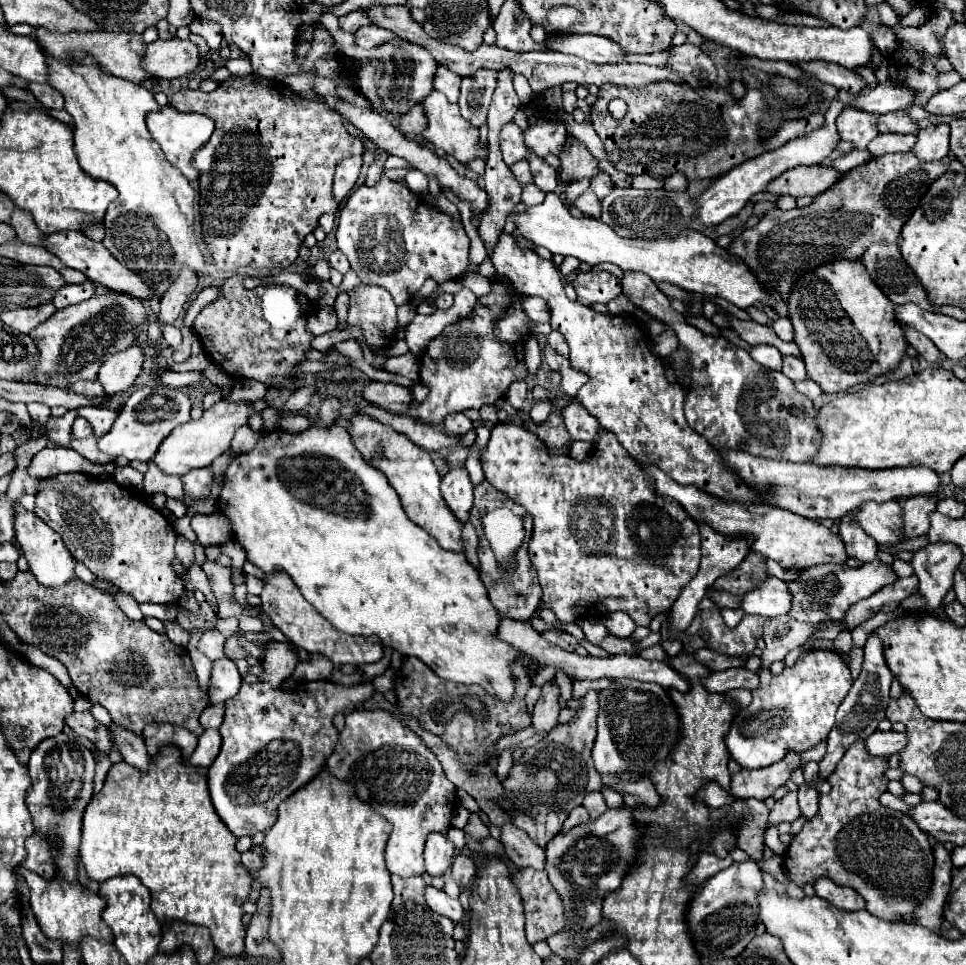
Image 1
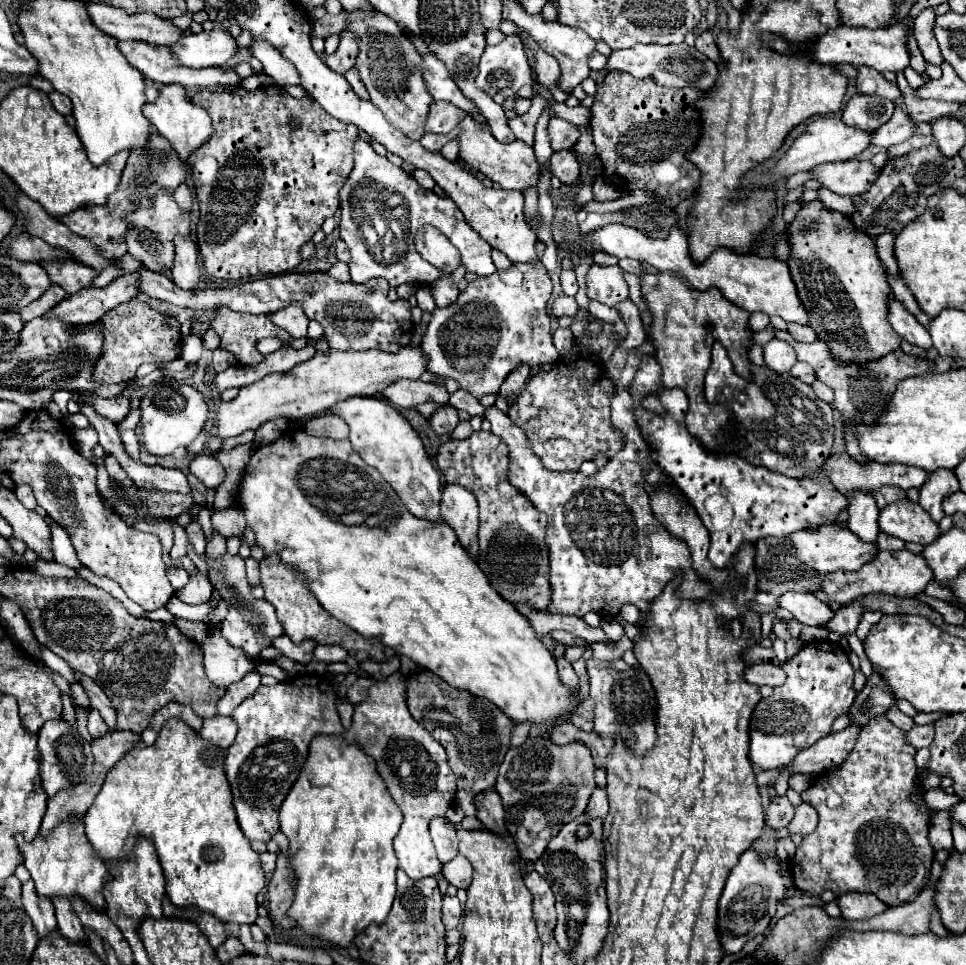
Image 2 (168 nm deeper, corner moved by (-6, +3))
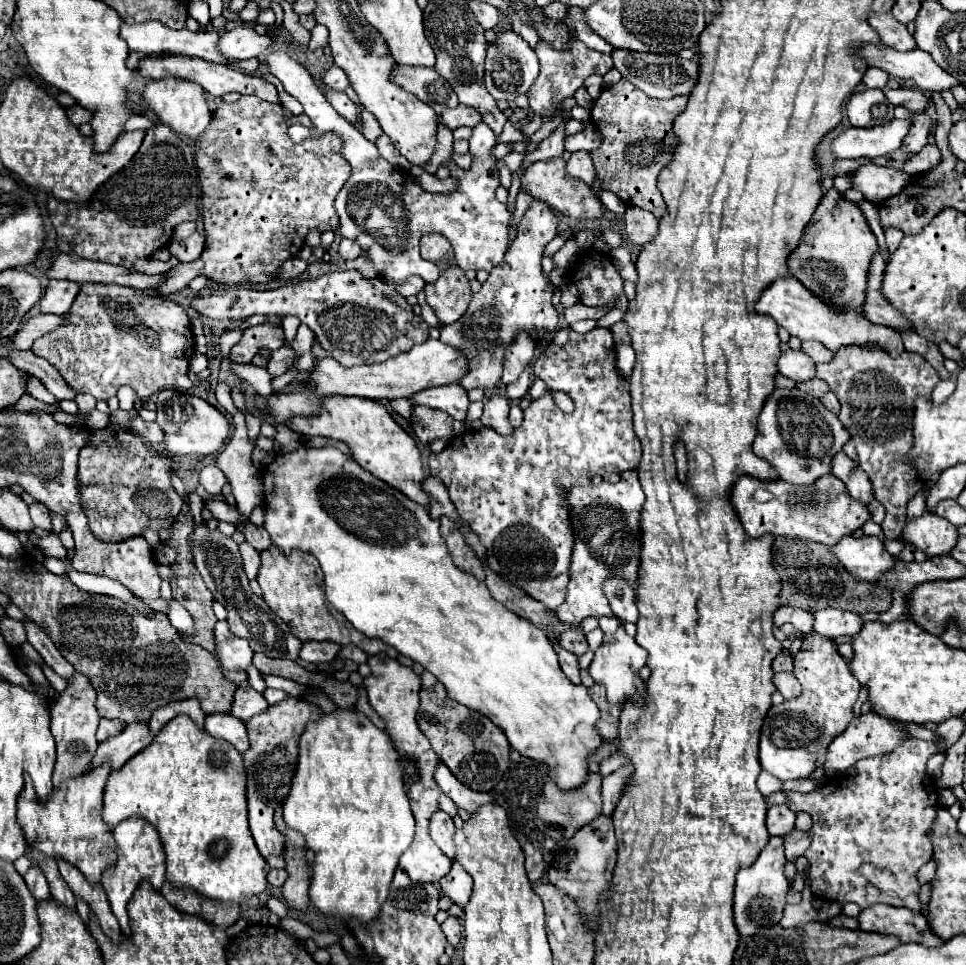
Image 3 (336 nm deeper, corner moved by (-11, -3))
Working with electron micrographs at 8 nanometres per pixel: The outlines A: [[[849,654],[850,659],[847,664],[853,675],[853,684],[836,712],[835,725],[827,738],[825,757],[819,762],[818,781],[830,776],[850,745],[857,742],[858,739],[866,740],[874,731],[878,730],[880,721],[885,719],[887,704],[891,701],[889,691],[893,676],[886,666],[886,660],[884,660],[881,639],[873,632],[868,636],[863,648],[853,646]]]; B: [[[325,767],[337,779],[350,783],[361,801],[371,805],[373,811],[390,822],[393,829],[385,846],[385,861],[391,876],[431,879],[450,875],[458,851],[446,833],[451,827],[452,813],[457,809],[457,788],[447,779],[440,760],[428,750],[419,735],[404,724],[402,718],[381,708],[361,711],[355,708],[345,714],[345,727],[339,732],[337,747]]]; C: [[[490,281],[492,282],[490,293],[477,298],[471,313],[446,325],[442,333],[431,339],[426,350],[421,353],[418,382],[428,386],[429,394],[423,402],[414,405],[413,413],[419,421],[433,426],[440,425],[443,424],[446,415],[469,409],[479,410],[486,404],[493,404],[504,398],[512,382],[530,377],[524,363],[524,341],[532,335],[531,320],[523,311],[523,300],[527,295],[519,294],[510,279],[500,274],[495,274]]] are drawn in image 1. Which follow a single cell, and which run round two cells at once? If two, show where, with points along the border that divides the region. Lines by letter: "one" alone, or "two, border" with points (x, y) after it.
A: two, border (863, 648), (862, 664), (855, 680)
B: two, border (445, 834), (433, 831), (425, 839), (423, 858), (426, 876)
C: one

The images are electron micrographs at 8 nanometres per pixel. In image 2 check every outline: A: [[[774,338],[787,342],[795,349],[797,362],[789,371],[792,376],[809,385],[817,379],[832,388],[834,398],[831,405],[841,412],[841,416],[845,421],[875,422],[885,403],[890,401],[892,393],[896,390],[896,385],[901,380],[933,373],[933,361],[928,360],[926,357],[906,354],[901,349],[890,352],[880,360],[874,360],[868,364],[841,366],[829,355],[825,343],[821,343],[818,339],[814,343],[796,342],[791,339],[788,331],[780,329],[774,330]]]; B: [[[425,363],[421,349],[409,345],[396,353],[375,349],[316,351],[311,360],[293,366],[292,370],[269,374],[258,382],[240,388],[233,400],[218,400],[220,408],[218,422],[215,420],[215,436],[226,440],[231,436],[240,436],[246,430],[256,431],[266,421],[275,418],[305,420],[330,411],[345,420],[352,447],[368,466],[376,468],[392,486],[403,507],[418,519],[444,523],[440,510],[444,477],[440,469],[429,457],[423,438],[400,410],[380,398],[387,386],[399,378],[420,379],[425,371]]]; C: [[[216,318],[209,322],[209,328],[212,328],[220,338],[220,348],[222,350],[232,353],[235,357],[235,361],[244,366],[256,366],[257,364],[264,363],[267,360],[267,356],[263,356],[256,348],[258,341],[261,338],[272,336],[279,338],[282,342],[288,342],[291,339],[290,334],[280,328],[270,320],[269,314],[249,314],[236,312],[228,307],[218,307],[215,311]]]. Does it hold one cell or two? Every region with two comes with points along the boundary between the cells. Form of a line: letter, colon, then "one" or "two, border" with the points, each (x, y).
A: two, border (797, 361), (806, 362), (811, 367), (816, 378)
B: two, border (379, 396), (353, 396), (335, 403), (328, 410)
C: one

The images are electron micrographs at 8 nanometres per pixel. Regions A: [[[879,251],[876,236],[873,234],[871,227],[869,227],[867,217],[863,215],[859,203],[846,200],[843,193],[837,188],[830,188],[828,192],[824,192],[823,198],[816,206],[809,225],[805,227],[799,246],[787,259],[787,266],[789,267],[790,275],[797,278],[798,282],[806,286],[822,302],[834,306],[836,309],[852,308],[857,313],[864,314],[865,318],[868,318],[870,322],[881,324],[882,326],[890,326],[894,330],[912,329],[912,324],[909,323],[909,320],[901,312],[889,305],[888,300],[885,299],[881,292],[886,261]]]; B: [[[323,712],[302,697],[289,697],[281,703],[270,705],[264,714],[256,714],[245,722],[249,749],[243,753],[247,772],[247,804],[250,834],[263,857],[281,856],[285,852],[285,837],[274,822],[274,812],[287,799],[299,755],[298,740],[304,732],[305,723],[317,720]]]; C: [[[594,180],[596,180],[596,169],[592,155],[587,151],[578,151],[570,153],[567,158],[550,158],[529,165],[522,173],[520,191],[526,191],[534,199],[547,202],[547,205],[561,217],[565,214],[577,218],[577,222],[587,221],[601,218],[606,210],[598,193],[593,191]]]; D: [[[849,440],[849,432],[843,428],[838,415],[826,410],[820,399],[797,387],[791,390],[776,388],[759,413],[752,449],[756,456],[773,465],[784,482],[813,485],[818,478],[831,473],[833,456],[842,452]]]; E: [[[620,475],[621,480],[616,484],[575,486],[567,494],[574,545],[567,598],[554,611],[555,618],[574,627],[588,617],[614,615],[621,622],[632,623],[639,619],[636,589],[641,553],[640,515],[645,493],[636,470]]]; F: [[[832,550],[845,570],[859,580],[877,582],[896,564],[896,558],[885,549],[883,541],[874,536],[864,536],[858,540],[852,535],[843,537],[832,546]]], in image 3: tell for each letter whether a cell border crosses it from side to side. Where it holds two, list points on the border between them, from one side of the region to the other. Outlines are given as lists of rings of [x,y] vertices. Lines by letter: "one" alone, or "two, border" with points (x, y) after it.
A: two, border (878, 249), (872, 255), (866, 273), (862, 312)
B: one
C: two, border (567, 158), (565, 161), (567, 173), (591, 186)
D: one
E: two, border (635, 589), (620, 574), (611, 574), (603, 582), (601, 589), (613, 614)
F: one

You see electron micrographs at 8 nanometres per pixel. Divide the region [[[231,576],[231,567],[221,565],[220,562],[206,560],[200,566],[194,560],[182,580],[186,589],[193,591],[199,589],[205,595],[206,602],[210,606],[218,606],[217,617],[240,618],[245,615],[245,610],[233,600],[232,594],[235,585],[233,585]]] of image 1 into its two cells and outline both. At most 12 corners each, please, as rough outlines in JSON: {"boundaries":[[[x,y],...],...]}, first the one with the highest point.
{"boundaries":[[[194,560],[182,580],[186,589],[199,589],[206,602],[217,604],[208,578]],[[201,566],[217,601],[219,618],[245,615],[233,600],[231,567]]]}

